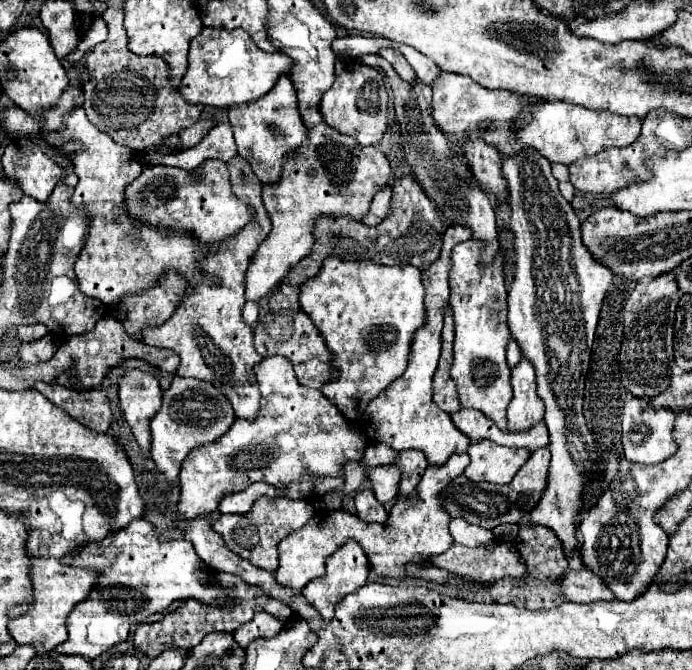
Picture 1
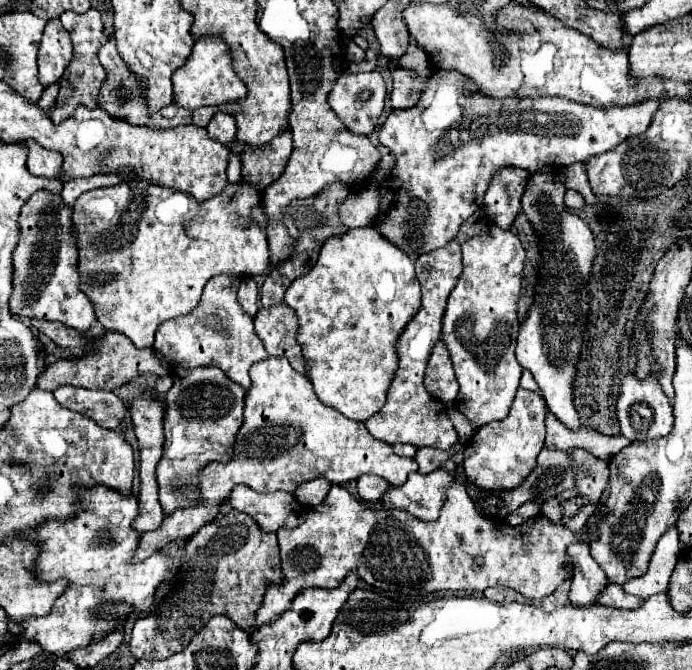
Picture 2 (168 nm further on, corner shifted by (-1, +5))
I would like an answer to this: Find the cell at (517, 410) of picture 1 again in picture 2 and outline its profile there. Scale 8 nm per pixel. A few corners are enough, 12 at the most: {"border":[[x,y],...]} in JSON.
{"border":[[518,389],[510,413],[466,443],[482,489],[514,489],[544,447],[544,399]]}

